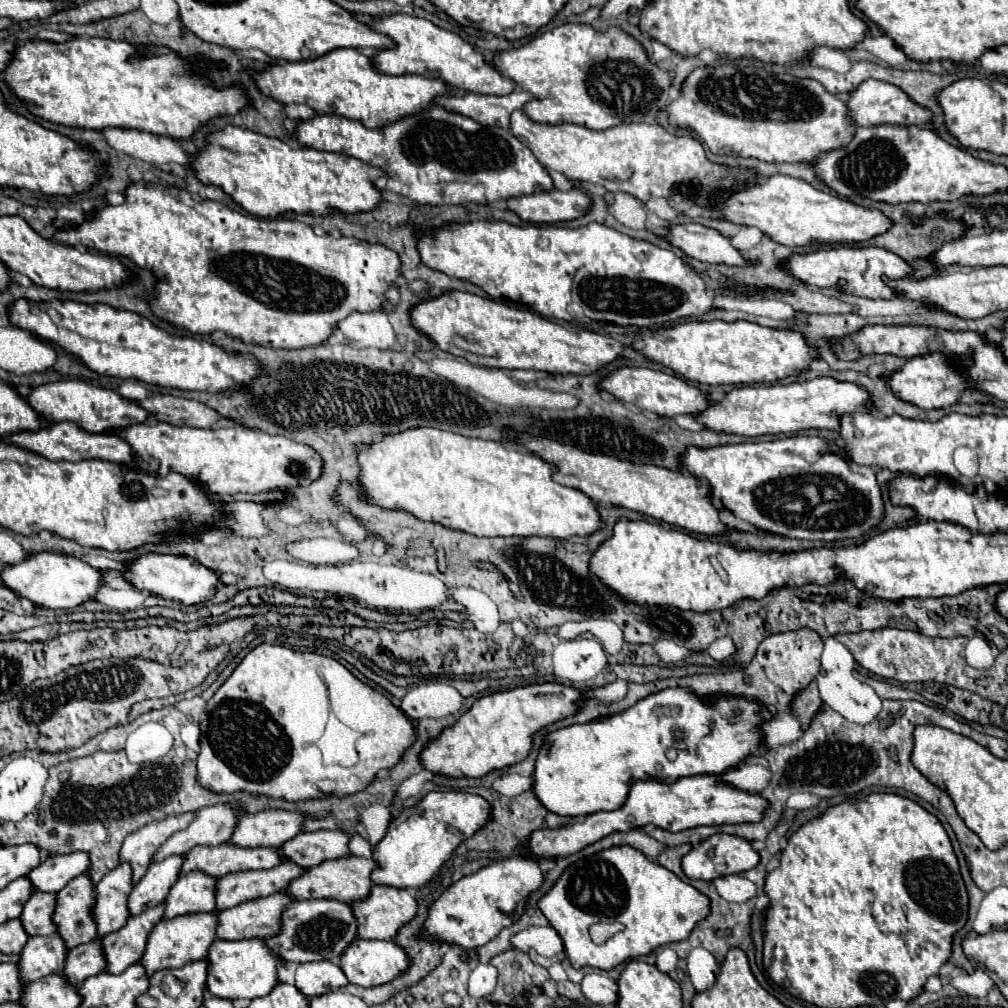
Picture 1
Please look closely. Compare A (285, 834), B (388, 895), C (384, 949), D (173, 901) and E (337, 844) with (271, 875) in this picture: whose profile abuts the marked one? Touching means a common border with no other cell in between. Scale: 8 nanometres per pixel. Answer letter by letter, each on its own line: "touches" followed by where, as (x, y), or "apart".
A: apart
B: apart
C: apart
D: touches (215, 893)
E: touches (296, 863)

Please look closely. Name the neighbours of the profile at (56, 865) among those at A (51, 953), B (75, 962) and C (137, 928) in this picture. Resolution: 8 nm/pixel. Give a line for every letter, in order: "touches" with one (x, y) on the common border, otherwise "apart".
A: apart
B: apart
C: apart

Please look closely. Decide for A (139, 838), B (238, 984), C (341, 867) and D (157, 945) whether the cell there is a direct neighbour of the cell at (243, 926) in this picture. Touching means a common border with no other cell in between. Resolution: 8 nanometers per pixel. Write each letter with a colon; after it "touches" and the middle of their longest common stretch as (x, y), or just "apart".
A: apart
B: touches (241, 939)
C: touches (290, 894)
D: touches (217, 925)

